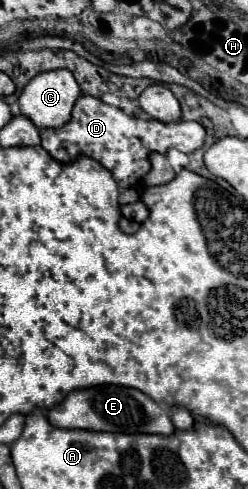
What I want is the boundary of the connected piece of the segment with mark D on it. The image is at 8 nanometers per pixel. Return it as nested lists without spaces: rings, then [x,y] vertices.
[[[81,96],[75,106],[73,106],[73,112],[71,112],[71,120],[59,128],[45,128],[41,130],[41,146],[59,162],[73,162],[77,156],[85,154],[85,156],[91,156],[95,158],[99,164],[103,164],[115,178],[115,182],[119,184],[119,188],[135,188],[143,176],[147,174],[147,170],[151,170],[151,164],[149,164],[149,154],[151,152],[161,152],[165,154],[167,148],[177,148],[185,154],[189,152],[195,152],[197,148],[201,148],[205,142],[205,128],[199,124],[199,122],[185,122],[185,120],[179,120],[179,122],[169,122],[169,124],[163,124],[159,120],[141,120],[141,118],[135,118],[135,116],[129,116],[125,114],[121,108],[113,108],[105,102],[101,102],[99,98],[93,98],[93,96]]]

